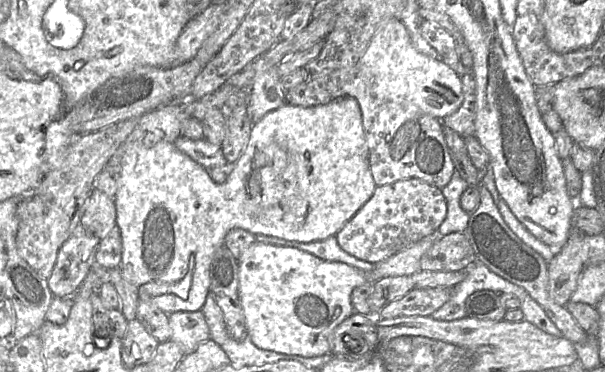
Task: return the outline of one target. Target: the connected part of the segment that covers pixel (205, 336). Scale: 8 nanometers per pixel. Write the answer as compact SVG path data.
M178 311L168 314L172 329L171 340L178 343L185 355L210 339L210 330L203 311Z

